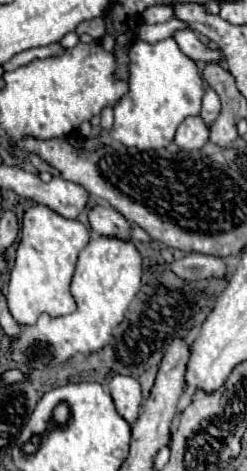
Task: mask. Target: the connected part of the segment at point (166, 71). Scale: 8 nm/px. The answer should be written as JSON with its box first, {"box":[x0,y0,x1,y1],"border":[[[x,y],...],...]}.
{"box":[111,38,203,150],"border":[[[173,38],[155,44],[133,42],[129,50],[129,94],[115,106],[111,140],[139,150],[165,148],[173,140],[177,126],[187,116],[199,114],[203,90],[199,68],[179,50]]]}

